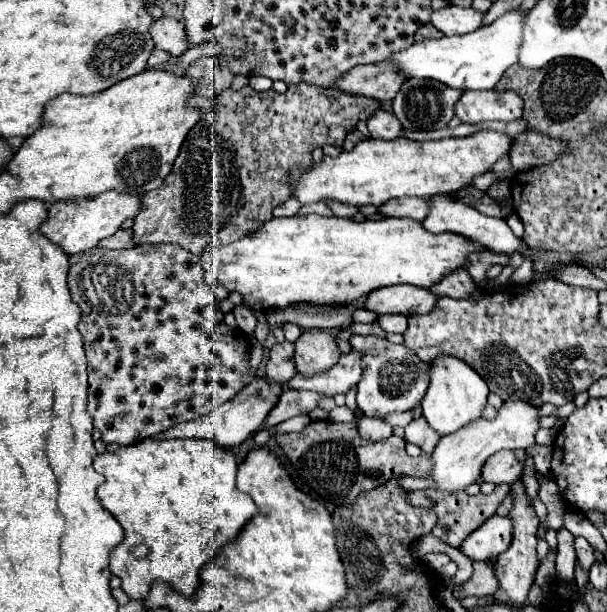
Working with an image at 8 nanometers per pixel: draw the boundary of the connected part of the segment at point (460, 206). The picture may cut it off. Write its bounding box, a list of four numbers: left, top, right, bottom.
[423,194,523,254]

